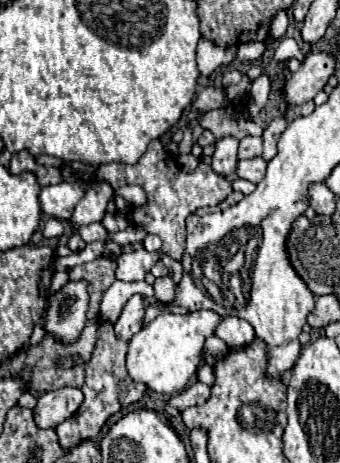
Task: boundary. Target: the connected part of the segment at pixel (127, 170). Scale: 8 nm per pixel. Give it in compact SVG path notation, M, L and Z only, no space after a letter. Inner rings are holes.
M152 140L148 144L148 150L136 164L118 164L118 162L102 164L96 170L96 180L108 180L114 190L118 190L122 184L140 184L144 188L144 192L148 194L148 204L132 210L130 218L132 218L132 222L142 226L148 234L160 236L160 240L162 240L160 250L178 262L182 260L182 252L184 252L184 240L186 240L184 220L186 220L186 216L198 208L216 206L232 194L230 182L202 162L192 174L182 172L174 158L166 154L160 140Z

